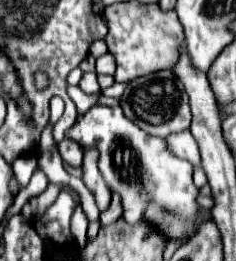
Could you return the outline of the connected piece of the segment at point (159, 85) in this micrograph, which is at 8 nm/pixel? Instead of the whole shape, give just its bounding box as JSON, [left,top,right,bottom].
[122,69,190,137]

